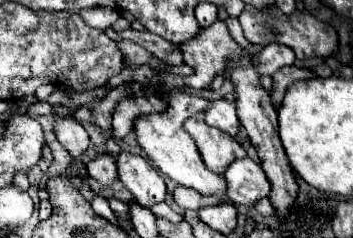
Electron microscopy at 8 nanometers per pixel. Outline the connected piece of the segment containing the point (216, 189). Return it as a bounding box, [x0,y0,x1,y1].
[135,89,229,203]

